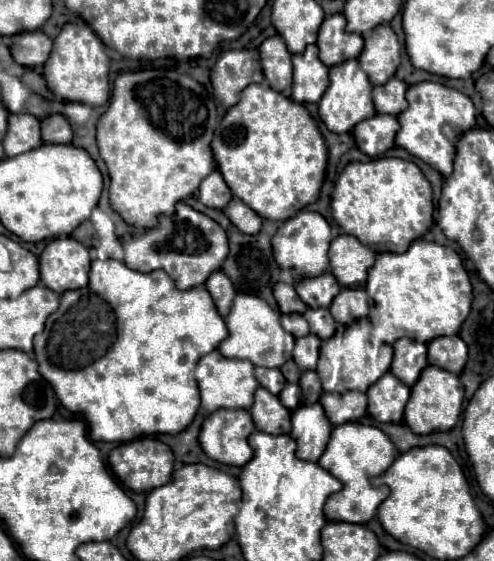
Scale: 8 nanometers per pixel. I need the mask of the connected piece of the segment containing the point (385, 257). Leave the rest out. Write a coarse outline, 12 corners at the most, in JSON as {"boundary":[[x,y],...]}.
{"boundary":[[416,239],[368,273],[374,343],[456,335],[460,255]]}

